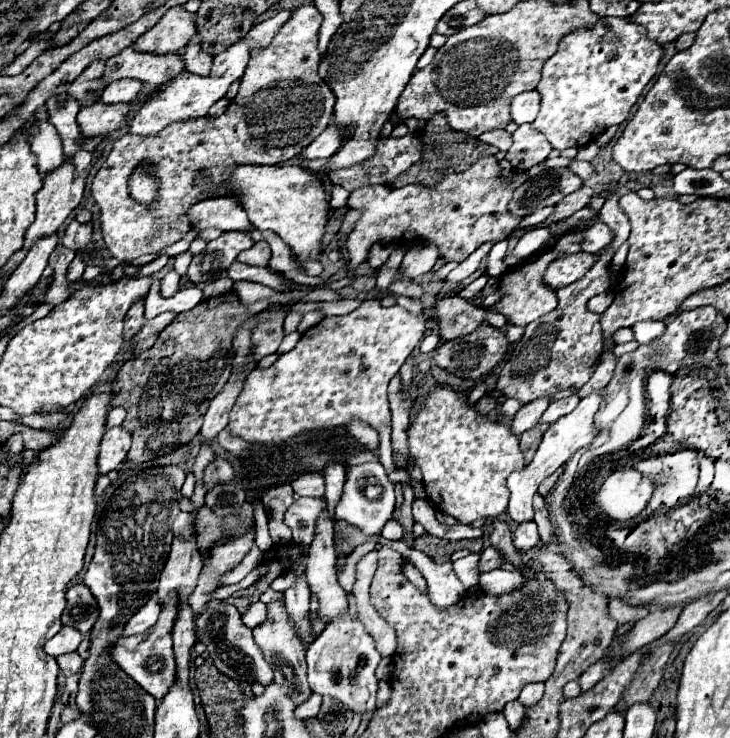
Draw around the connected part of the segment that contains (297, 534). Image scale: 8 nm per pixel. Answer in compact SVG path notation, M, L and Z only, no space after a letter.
M316 498L296 500L286 510L284 522L294 532L294 540L298 540L306 546L312 542L312 534L314 534L314 526L316 526L316 518L318 518L320 510L322 510L322 502Z

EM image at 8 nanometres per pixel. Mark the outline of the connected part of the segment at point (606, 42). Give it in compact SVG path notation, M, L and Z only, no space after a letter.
M600 18L590 28L570 30L560 40L554 56L548 58L548 62L542 66L542 80L536 88L542 94L542 108L532 128L542 132L556 150L586 146L588 142L596 140L596 136L606 128L628 120L632 106L638 102L646 84L654 78L660 58L662 46L656 40L650 40L644 26L634 24L630 18Z

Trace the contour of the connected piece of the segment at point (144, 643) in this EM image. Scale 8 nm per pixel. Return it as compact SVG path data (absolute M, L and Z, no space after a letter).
M170 594L164 600L158 622L150 630L142 634L118 638L110 650L110 656L118 664L118 668L122 668L134 682L138 682L156 700L164 698L164 694L168 692L168 686L172 686L176 678L176 660L174 660L174 650L172 650L172 628L174 628L176 616L178 616L178 598L176 594Z

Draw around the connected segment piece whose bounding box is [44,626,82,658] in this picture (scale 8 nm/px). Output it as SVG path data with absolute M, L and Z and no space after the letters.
M62 628L46 646L44 646L44 650L50 654L50 656L60 656L60 654L66 654L66 652L74 652L78 646L80 646L80 642L82 642L82 634L78 632L78 630L74 630L74 628Z

